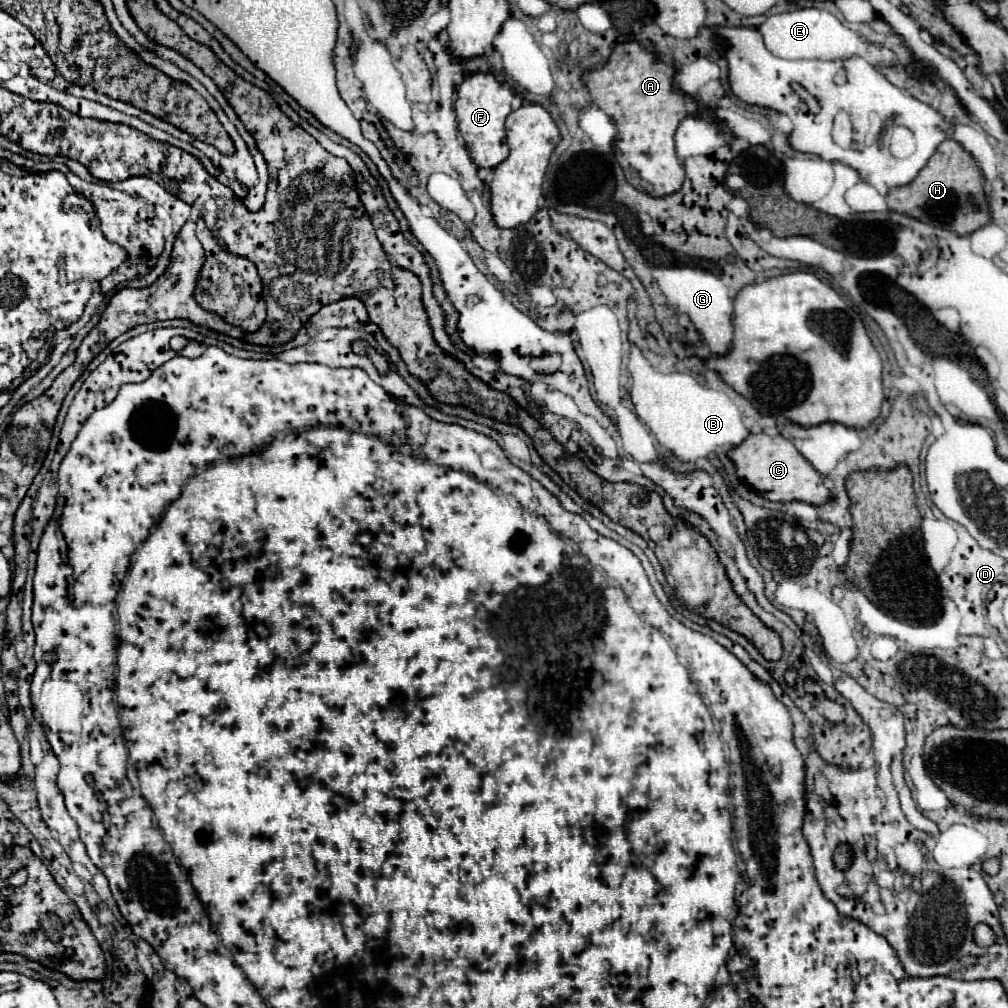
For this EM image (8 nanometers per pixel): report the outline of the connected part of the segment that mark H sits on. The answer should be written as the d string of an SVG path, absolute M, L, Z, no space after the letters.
M949 138L937 148L929 164L919 172L913 182L909 182L907 186L893 188L885 200L889 210L893 212L913 216L933 226L955 230L957 234L971 234L977 228L989 224L991 220L987 196L983 192L983 182L985 178L977 168L973 156L965 152L957 140Z

